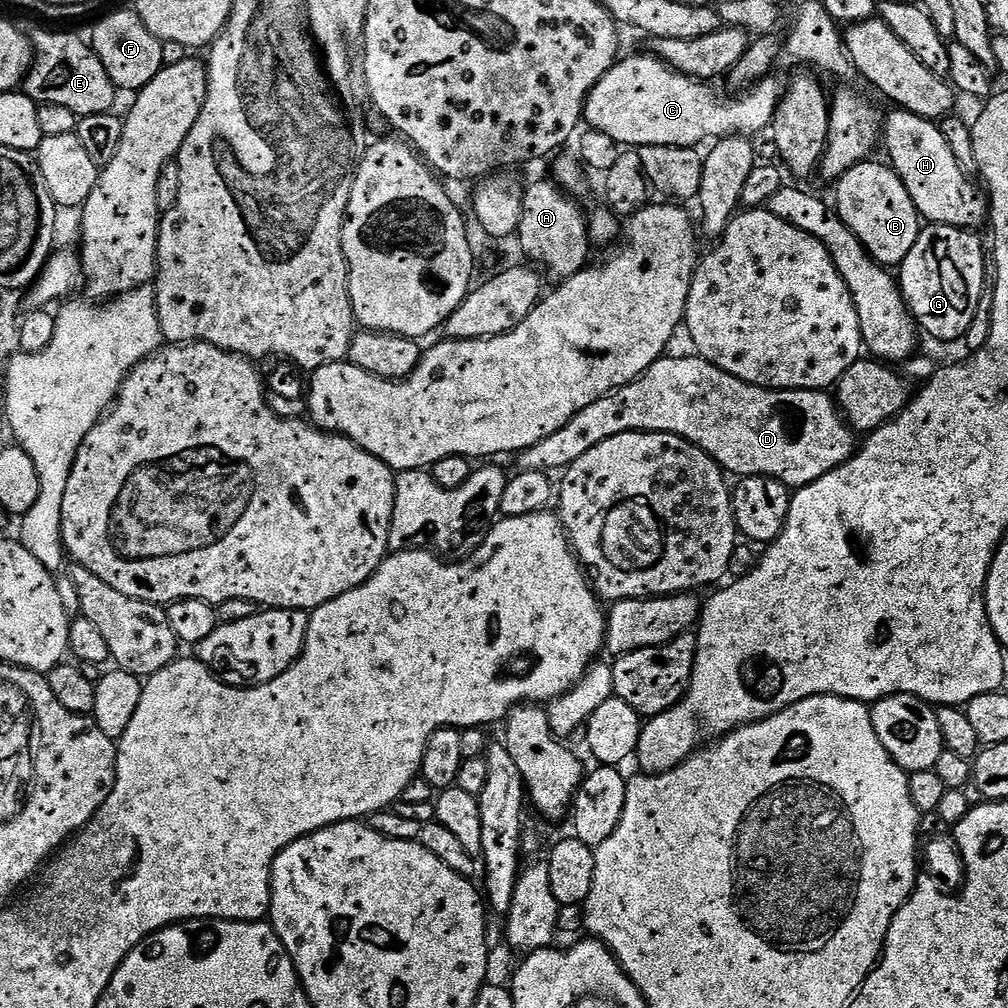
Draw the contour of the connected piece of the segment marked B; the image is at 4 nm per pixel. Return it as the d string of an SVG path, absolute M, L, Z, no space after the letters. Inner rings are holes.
M872 158L863 160L846 170L846 174L842 174L840 179L835 181L834 207L842 222L846 222L850 230L854 230L854 234L872 259L892 270L899 266L914 248L922 229L922 217L900 175L887 163L875 164L874 161Z

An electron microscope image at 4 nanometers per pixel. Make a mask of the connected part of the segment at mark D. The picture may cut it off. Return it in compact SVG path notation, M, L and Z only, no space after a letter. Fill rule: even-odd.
M698 354L672 355L655 360L637 380L631 380L626 387L601 396L570 418L562 430L519 453L519 467L545 473L550 468L564 470L582 458L586 450L598 446L598 442L606 442L606 438L614 438L623 432L665 432L689 440L706 455L714 457L725 473L733 477L769 476L795 490L822 478L822 474L830 474L830 470L839 468L856 453L857 433L848 427L835 399L827 391L760 388L757 384L747 384L726 374L726 370L714 366Z

